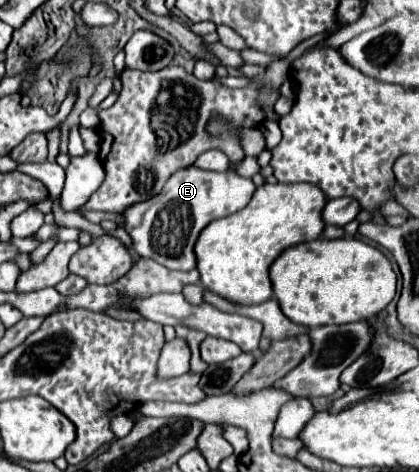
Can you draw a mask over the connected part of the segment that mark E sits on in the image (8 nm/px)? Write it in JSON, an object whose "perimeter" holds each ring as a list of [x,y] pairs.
{"perimeter":[[[194,165],[176,171],[164,185],[164,189],[154,195],[152,199],[146,199],[144,203],[134,203],[132,207],[128,207],[128,211],[122,213],[124,219],[124,229],[126,233],[132,237],[132,249],[146,259],[152,259],[172,271],[192,271],[196,267],[196,255],[194,255],[194,243],[200,235],[200,231],[214,219],[226,217],[236,213],[238,209],[242,209],[244,205],[248,205],[248,201],[252,199],[256,187],[252,183],[252,179],[246,179],[242,175],[238,175],[236,171],[230,173],[216,173],[216,171],[204,171],[198,169]]]}

